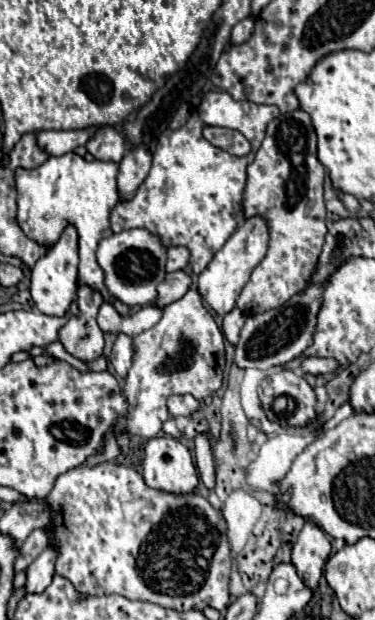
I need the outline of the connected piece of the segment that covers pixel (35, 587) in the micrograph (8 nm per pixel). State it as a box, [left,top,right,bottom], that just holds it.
[25,547,57,593]

